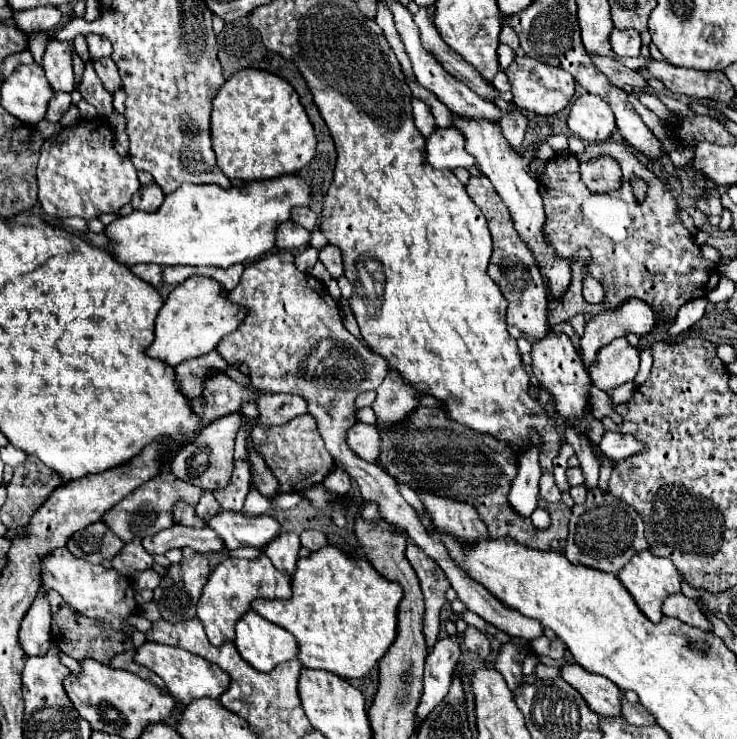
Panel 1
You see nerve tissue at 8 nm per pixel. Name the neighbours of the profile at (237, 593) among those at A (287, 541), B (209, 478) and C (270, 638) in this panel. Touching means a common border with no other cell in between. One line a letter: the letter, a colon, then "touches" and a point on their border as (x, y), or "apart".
A: touches (275, 566)
B: apart
C: touches (238, 621)

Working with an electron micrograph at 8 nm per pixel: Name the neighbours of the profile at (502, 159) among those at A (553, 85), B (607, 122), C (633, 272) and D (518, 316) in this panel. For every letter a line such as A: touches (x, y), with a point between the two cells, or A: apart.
A: apart
B: apart
C: touches (545, 224)
D: touches (516, 231)

